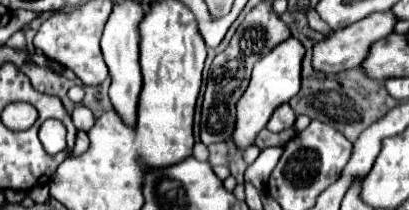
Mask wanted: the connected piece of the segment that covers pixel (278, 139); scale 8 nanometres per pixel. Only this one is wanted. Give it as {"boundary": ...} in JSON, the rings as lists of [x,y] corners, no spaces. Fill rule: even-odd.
{"boundary":[[[265,128],[265,130],[259,132],[259,138],[255,140],[255,146],[259,146],[259,148],[267,148],[267,146],[285,144],[285,142],[287,142],[289,138],[293,138],[293,136],[295,136],[295,130],[293,130],[293,128],[283,130],[283,132],[279,132],[279,134],[273,134],[273,132],[269,132],[269,130]]]}

